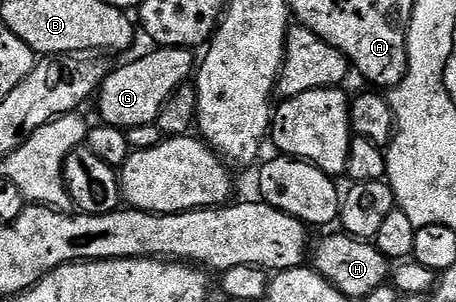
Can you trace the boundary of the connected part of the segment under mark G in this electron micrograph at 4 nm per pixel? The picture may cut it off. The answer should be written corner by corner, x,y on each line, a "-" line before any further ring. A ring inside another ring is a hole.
162,47
152,49
149,55
136,59
133,63
124,63
120,68
109,70
100,85
101,124
110,127
137,127
147,123
155,123
169,97
185,86
194,75
193,52
183,47

